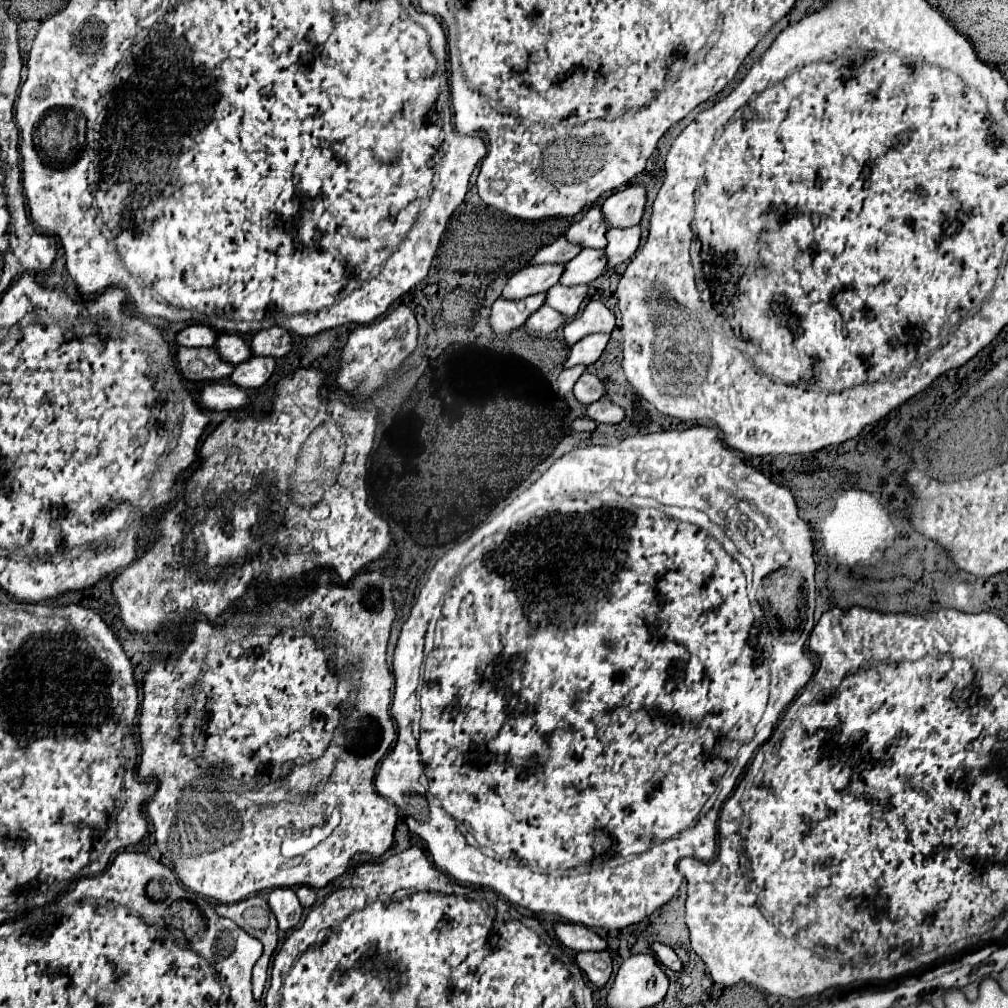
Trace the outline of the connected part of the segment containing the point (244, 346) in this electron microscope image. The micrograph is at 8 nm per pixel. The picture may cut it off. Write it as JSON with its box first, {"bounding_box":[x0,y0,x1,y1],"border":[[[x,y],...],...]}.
{"bounding_box":[217,333,253,365],"border":[[[221,333],[217,339],[217,351],[223,359],[229,359],[233,365],[239,365],[253,357],[249,341],[237,333]]]}

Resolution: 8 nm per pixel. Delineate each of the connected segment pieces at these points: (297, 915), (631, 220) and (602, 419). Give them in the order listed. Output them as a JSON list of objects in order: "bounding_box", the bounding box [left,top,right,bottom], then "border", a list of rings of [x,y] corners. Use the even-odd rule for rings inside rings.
[{"bounding_box":[267,889,303,931],"border":[[[293,889],[271,891],[267,899],[269,899],[271,911],[277,917],[277,923],[279,923],[281,931],[289,931],[289,929],[293,929],[299,923],[303,909],[301,909],[299,899],[297,899]]]},{"bounding_box":[603,185,647,227],"border":[[[629,185],[605,199],[603,215],[609,227],[633,227],[639,225],[645,211],[647,191],[645,185]]]},{"bounding_box":[587,399,625,425],"border":[[[603,399],[603,401],[595,401],[593,405],[589,405],[587,415],[589,415],[593,421],[597,421],[597,423],[617,425],[617,423],[623,421],[625,411],[623,411],[619,405],[615,405],[615,403]]]}]

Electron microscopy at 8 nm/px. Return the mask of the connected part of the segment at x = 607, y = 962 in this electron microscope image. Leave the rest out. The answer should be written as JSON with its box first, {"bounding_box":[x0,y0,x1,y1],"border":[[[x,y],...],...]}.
{"bounding_box":[575,951,611,989],"border":[[[607,951],[601,953],[577,953],[575,963],[587,975],[587,979],[597,987],[603,989],[611,977],[611,955]]]}

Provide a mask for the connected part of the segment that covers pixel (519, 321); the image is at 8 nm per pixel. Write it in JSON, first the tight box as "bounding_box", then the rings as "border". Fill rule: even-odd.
{"bounding_box":[489,293,547,333],"border":[[[537,293],[517,301],[509,301],[503,297],[497,299],[491,307],[491,317],[489,317],[493,331],[501,333],[521,327],[527,321],[527,317],[533,315],[545,303],[545,297],[547,297],[545,293]]]}

